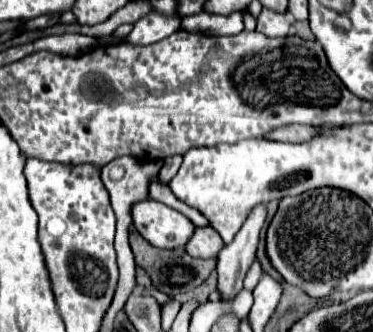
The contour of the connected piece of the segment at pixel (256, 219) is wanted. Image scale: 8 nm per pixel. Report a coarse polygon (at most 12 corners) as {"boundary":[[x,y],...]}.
{"boundary":[[266,206],[218,254],[218,294],[230,302],[254,262]]}

